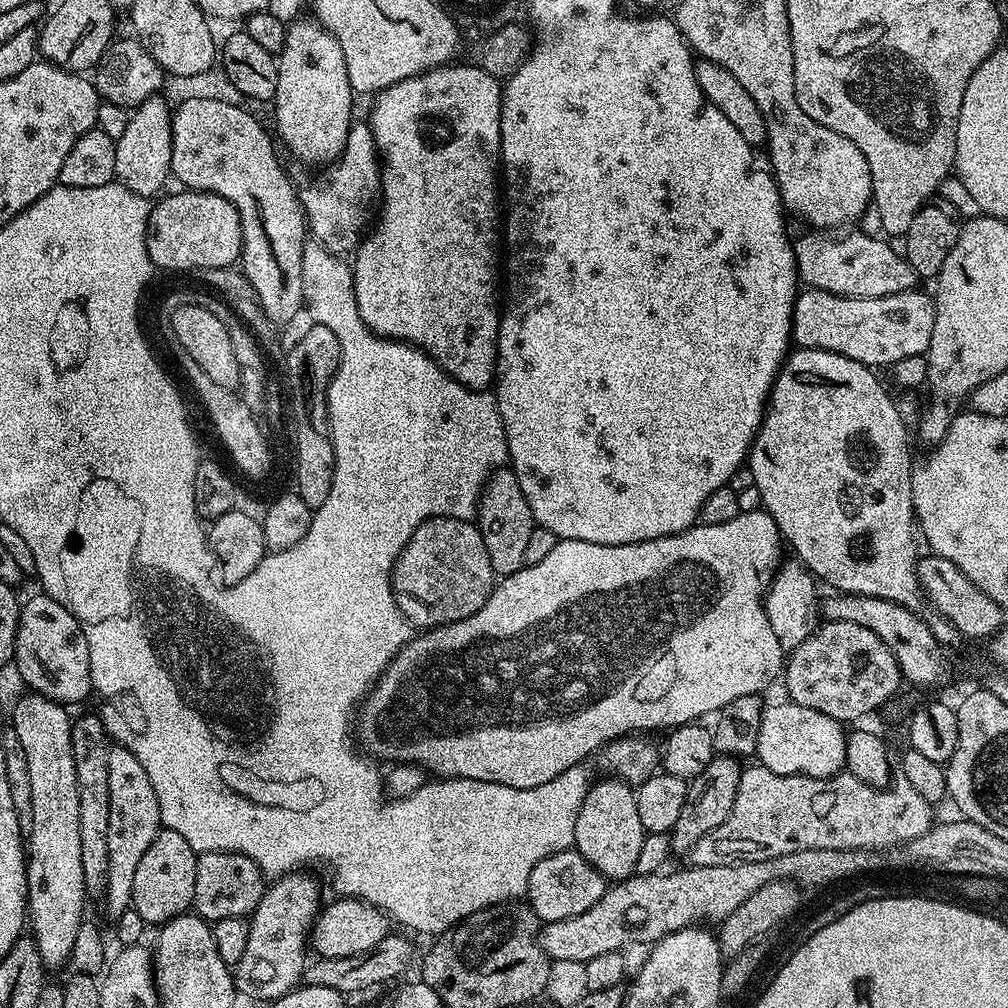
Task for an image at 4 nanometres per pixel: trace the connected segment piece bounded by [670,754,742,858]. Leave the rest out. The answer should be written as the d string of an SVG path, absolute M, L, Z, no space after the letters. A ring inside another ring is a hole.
M716 754L706 766L706 770L702 770L702 774L688 781L686 802L682 805L678 822L674 822L670 833L673 857L687 857L694 845L702 838L706 838L706 834L710 834L710 830L718 830L718 826L722 826L722 822L730 818L734 810L734 798L738 794L741 771L742 764L737 757Z

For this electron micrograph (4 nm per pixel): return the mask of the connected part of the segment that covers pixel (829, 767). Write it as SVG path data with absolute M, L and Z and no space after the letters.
M791 702L765 707L758 726L758 746L755 759L759 767L783 776L813 776L828 779L844 768L846 758L846 728L830 714L818 714L806 706Z

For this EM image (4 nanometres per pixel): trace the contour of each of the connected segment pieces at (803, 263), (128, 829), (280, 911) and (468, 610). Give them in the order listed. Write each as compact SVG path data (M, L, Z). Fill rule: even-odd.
M808 230L805 236L795 237L796 275L801 285L854 298L882 298L899 292L911 292L917 287L916 272L907 260L890 250L887 239L879 240L876 236L852 231L856 230L843 234Z
M113 746L110 750L110 830L106 833L108 869L102 889L102 901L109 917L118 917L132 907L134 873L161 827L158 794L154 794L154 786L150 786L150 774L146 774L142 762L138 762L130 750Z
M304 870L277 876L265 887L258 906L248 920L250 938L246 938L246 951L234 966L234 983L241 997L271 1002L282 998L301 983L306 959L304 948L309 947L312 924L322 907L320 888L316 880Z
M436 516L420 524L406 542L406 546L392 568L392 593L408 623L416 630L437 628L462 618L470 618L486 602L494 587L494 573L490 566L490 554L479 527L472 520L459 520L449 516Z

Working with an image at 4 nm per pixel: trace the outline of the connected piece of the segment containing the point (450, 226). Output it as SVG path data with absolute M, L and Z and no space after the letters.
M453 62L443 68L430 68L428 71L394 82L394 86L375 93L372 104L370 127L376 143L376 154L380 161L380 196L378 215L374 227L361 240L354 253L350 267L354 278L354 298L358 302L358 314L371 332L384 336L387 340L403 340L414 344L425 354L444 367L460 384L468 388L487 389L493 383L496 370L496 339L500 329L498 300L496 304L496 275L502 268L502 200L498 195L498 173L500 163L500 97L502 84L497 77L482 70L475 63Z

